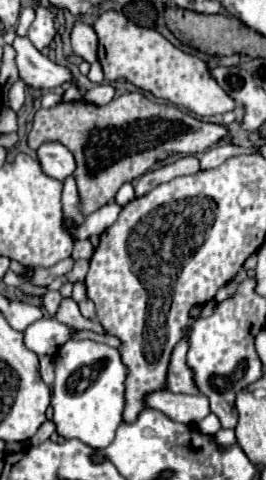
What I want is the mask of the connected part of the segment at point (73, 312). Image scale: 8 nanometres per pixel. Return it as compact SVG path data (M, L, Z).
M69 297L61 299L61 305L57 309L57 315L55 315L57 321L65 323L65 325L71 325L71 327L77 327L77 329L89 329L89 331L95 331L95 333L105 333L101 325L85 319L77 307L77 303Z

